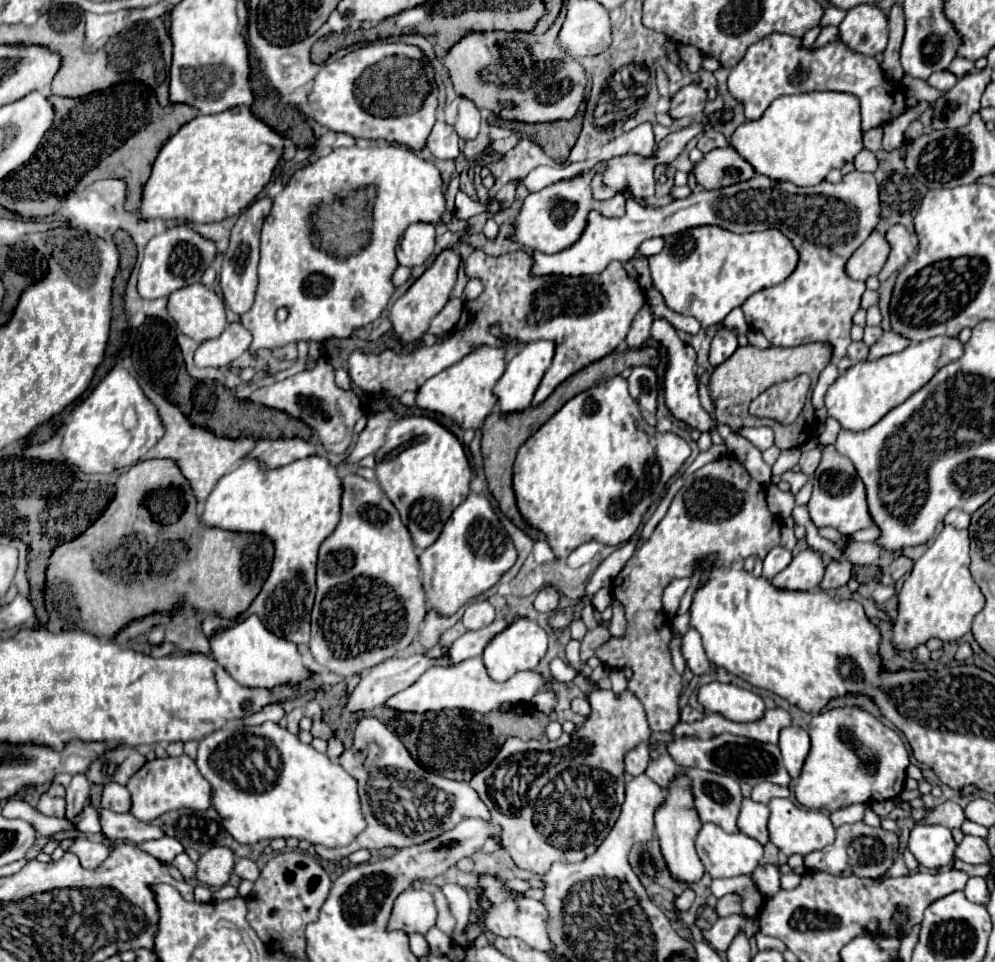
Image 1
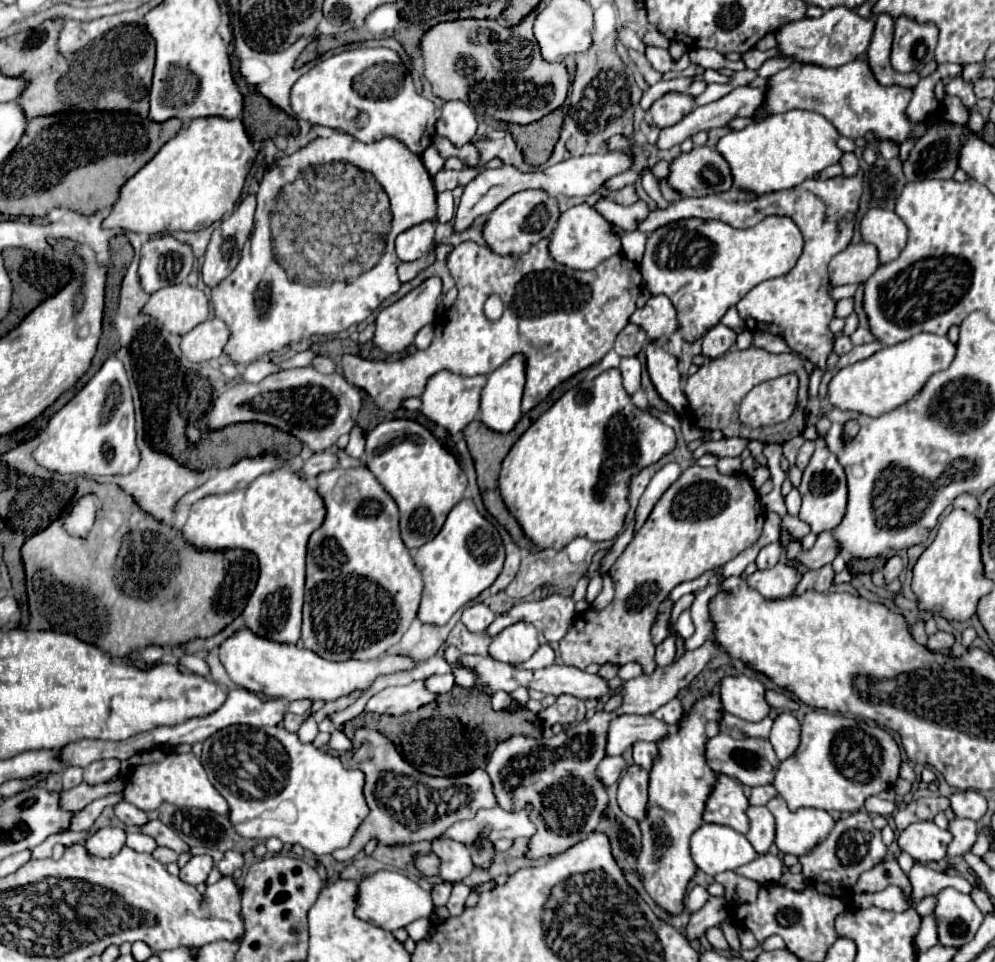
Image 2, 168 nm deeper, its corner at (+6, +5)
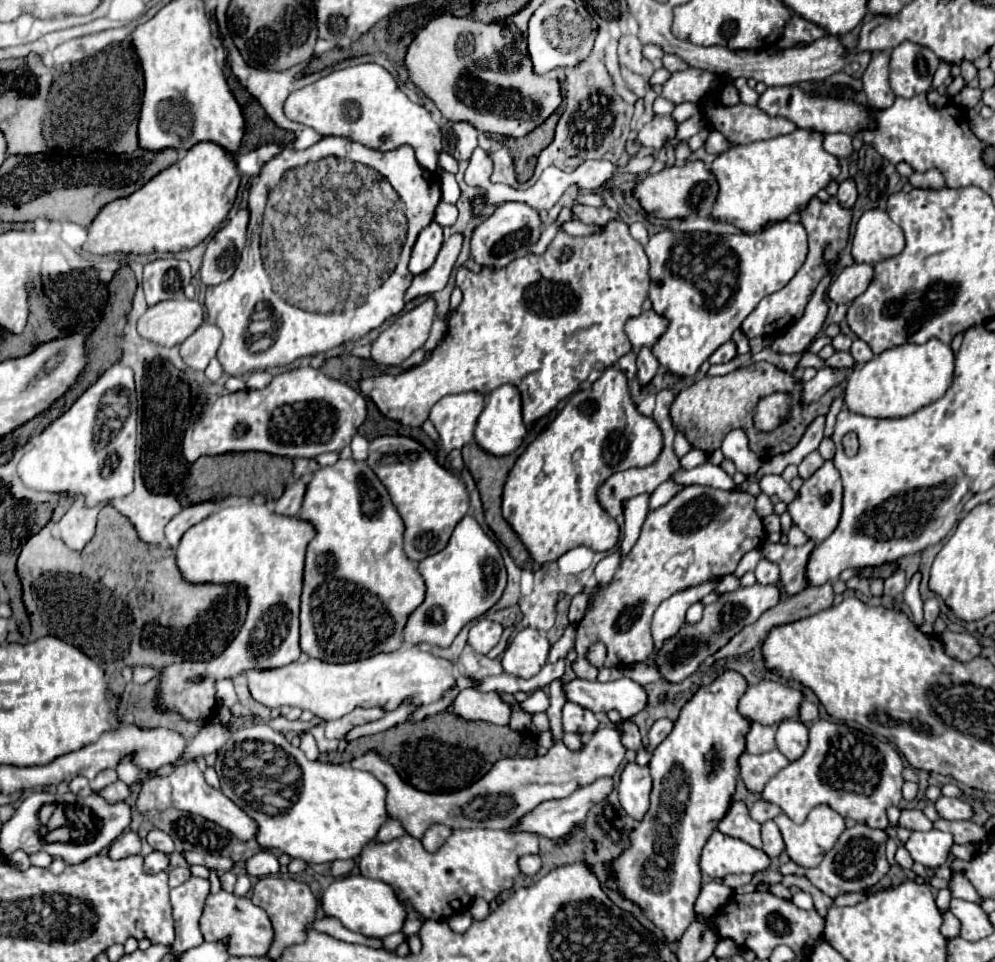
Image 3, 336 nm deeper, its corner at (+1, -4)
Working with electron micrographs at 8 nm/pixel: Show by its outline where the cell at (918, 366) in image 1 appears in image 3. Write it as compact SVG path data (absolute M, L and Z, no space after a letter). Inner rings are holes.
M930 339L922 345L896 347L880 353L872 361L852 371L844 389L844 403L856 415L874 419L900 419L940 399L950 387L952 375L954 353L950 345L942 343L940 339Z

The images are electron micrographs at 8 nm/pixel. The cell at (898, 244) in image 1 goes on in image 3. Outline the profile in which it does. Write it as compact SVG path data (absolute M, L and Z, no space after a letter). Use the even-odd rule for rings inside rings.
M866 211L856 227L852 255L856 263L878 263L904 251L904 231L888 217L886 211Z

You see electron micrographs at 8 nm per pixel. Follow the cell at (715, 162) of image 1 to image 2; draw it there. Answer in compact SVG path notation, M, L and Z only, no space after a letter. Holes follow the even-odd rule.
M695 146L669 164L669 186L685 196L711 196L733 186L731 170L721 154L707 146Z

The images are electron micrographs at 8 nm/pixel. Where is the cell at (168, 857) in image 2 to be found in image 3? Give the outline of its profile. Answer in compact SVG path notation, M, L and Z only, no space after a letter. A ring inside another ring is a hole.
M152 851L144 859L144 867L150 873L160 873L160 871L166 871L170 867L170 859L168 859L168 855L164 855L160 851Z

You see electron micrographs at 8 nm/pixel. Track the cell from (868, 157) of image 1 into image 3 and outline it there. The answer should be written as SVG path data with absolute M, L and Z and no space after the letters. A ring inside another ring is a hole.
M848 177L840 183L840 189L838 189L838 201L844 205L844 207L852 207L854 201L856 201L856 183L854 183L854 177Z

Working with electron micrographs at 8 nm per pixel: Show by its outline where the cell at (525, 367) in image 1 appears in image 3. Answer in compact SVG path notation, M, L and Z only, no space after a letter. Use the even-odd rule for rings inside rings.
M502 385L488 393L486 397L486 407L478 417L478 425L474 431L476 443L484 449L490 451L492 455L508 455L516 451L522 445L522 439L526 435L526 427L522 421L522 397L520 391L514 385Z

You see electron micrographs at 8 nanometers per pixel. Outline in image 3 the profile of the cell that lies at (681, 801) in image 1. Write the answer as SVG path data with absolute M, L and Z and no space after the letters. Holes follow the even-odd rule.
M726 671L710 685L700 687L696 695L682 707L680 717L674 723L674 731L654 749L648 763L650 775L654 779L654 787L650 793L650 809L630 833L630 851L624 851L614 861L616 877L610 881L610 887L618 887L628 899L640 905L644 915L664 931L668 941L680 939L688 925L696 919L694 901L702 885L702 873L698 867L700 851L720 823L722 815L726 815L732 801L732 793L736 789L738 755L744 751L744 735L746 727L750 725L748 719L738 715L736 707L746 687L748 683L740 673Z

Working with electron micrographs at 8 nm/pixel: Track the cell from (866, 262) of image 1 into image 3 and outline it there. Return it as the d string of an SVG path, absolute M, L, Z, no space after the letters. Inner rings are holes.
M854 263L844 267L830 283L828 297L836 303L850 303L862 295L874 277L874 267L868 263Z

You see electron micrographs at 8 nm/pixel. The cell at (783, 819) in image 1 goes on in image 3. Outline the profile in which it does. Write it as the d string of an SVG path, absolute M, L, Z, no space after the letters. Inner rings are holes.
M814 807L810 813L808 813L808 819L802 823L802 825L796 825L788 815L780 813L776 819L776 825L780 827L782 831L782 837L784 837L784 843L786 843L786 853L788 857L802 865L802 867L816 867L822 857L834 847L834 843L838 841L840 833L846 829L844 827L844 817L840 817L836 811L830 811L830 807Z

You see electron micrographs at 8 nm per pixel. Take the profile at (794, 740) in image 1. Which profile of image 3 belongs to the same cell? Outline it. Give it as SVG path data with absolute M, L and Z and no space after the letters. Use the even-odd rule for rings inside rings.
M784 719L776 729L776 747L788 761L800 759L808 747L808 727L798 719Z

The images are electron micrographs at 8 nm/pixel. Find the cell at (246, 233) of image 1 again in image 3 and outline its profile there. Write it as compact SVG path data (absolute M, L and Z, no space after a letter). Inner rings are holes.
M240 209L228 225L212 237L200 267L200 279L204 285L220 285L234 275L240 253L246 245L248 219L248 209Z

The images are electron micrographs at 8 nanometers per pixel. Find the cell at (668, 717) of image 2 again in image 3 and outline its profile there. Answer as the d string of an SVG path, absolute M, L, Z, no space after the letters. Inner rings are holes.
M658 719L652 725L650 733L648 733L648 749L656 749L670 735L672 727L674 727L674 721L670 721L670 719Z

